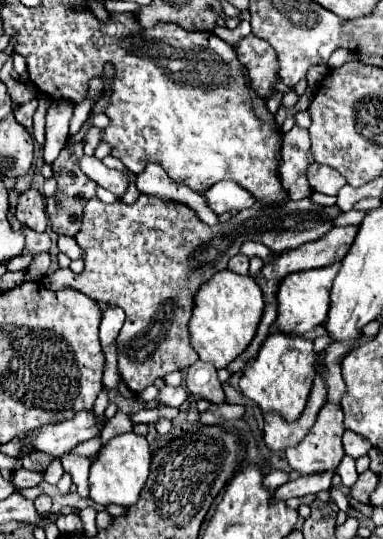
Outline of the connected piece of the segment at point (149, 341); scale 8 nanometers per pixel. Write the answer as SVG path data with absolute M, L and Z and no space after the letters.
M139 195L133 205L125 205L121 203L121 199L113 205L105 205L97 197L93 197L85 207L81 231L75 235L79 247L83 249L83 273L73 273L71 269L57 269L55 273L47 273L41 283L53 291L63 287L75 287L77 291L85 293L101 305L115 305L125 311L127 319L115 341L119 375L133 393L141 393L151 383L155 383L155 379L165 377L171 371L191 367L195 361L199 361L197 351L193 351L193 345L189 343L189 319L193 313L193 299L203 283L207 283L217 271L223 271L227 267L227 261L239 253L241 243L259 241L277 253L289 251L301 247L303 243L321 239L321 235L331 231L337 215L341 215L341 209L337 205L321 207L311 199L289 199L273 207L255 203L253 207L239 211L231 221L209 227L197 217L193 209L181 205L167 205L159 197Z

